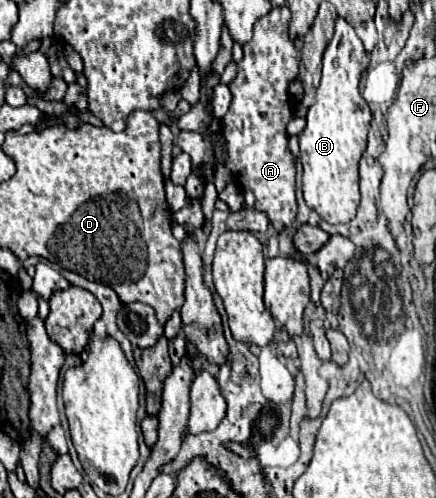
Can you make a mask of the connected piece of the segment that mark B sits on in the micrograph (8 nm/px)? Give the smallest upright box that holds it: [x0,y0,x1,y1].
[301,19,371,223]

